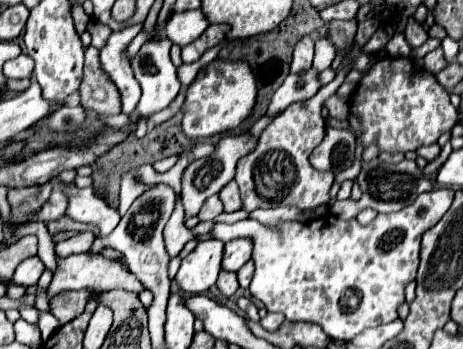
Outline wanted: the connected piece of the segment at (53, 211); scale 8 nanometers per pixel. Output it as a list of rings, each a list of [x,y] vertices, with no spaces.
[[[54,179],[54,193],[48,199],[48,205],[44,205],[44,209],[40,211],[40,221],[46,223],[46,221],[58,219],[58,217],[62,217],[66,213],[68,201],[66,201],[66,195],[60,191],[60,187],[62,187],[62,183],[58,179]]]

